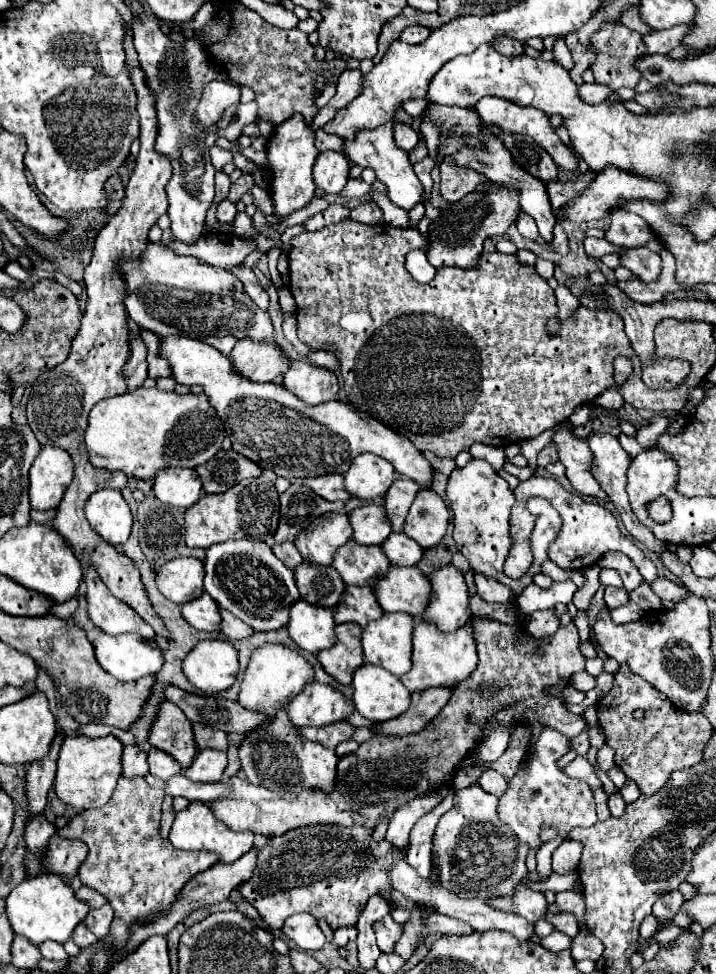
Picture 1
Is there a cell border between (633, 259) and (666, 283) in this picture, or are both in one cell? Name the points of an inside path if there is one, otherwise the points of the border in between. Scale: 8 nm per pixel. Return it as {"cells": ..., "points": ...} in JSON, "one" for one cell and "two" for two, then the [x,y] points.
{"cells":"two","points":[[637,278],[641,279],[643,282],[646,282],[646,284],[659,280],[662,270],[662,257],[660,257],[660,254]]}

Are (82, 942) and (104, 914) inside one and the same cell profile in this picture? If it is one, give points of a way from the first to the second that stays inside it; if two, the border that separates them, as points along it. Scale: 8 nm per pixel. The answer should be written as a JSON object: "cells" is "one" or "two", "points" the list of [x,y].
{"cells":"two","points":[[83,923],[98,939]]}

